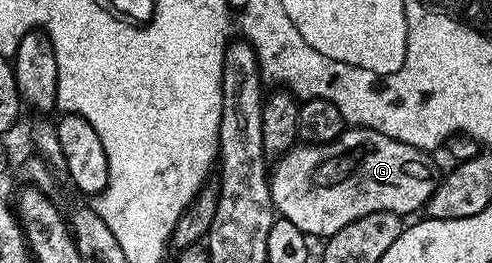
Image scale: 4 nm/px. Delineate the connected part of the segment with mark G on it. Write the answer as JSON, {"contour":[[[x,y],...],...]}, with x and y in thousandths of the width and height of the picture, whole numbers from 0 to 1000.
{"contour":[[[709,479],[679,536],[604,551],[559,608],[561,639],[555,631],[549,650],[559,814],[589,840],[589,856],[606,856],[610,882],[628,901],[677,894],[687,886],[687,871],[711,856],[711,840],[728,840],[728,825],[752,810],[783,802],[829,825],[852,787],[854,798],[868,791],[870,753],[884,734],[890,662],[878,601],[872,578],[801,536],[801,521],[785,521],[742,483]]]}

